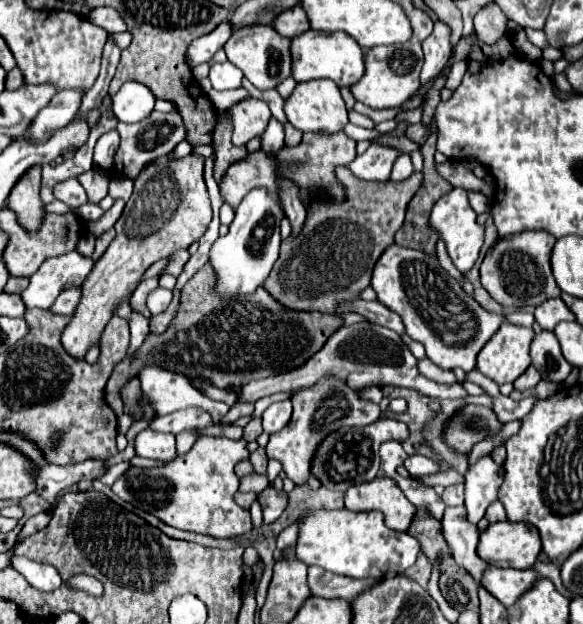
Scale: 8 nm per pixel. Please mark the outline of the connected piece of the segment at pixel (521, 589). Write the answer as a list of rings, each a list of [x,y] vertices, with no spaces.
[[[490,566],[484,572],[484,588],[492,592],[506,608],[510,608],[524,592],[528,592],[538,580],[534,568],[528,570],[514,570],[514,568],[496,568]]]

